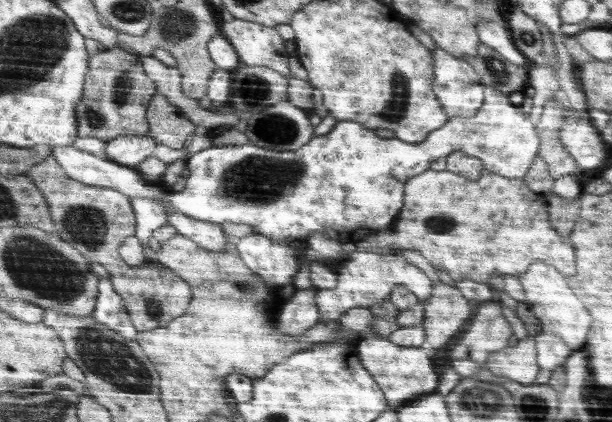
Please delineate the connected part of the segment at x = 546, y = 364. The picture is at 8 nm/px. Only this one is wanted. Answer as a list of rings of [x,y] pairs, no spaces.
[[[539,332],[535,335],[535,348],[537,349],[538,368],[554,370],[564,365],[572,349],[552,333]]]

